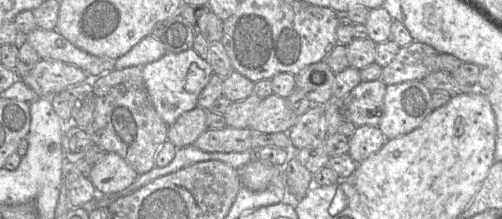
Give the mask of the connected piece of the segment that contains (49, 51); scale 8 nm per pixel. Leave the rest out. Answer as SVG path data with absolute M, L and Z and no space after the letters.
M37 27L23 36L23 40L35 49L41 59L59 60L77 66L89 76L100 74L105 69L110 72L115 70L116 59L89 54L69 42L56 29L45 30Z

